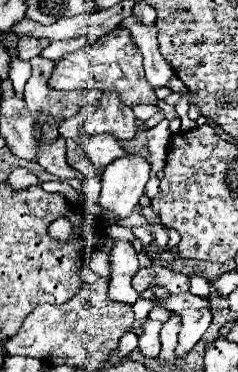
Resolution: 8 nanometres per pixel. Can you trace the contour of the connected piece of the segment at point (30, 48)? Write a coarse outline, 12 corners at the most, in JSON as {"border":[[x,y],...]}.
{"border":[[18,40],[18,58],[30,60],[42,52],[48,40]]}

